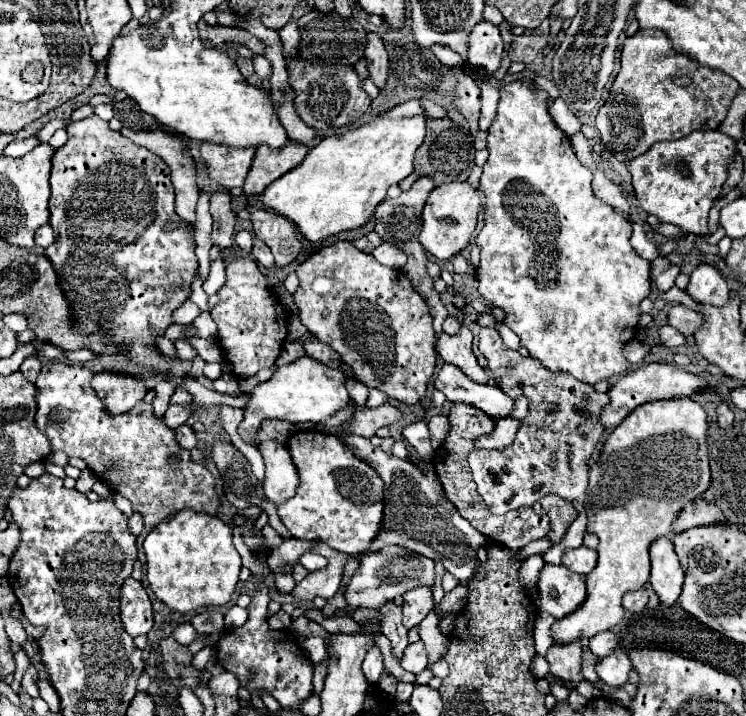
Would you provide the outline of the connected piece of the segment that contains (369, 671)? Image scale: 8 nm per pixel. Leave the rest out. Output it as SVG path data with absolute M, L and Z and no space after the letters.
M373 646L367 652L367 656L363 660L363 672L365 672L369 682L377 682L379 680L381 672L383 672L383 654L381 654L381 650L377 646Z

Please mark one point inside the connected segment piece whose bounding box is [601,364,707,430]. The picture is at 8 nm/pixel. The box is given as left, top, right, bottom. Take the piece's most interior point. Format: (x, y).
(652, 382)

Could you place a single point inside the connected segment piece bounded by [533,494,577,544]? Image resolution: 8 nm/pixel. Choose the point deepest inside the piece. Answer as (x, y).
(561, 513)

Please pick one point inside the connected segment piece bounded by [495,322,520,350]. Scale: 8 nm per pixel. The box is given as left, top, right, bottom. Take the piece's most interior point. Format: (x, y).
(510, 339)

